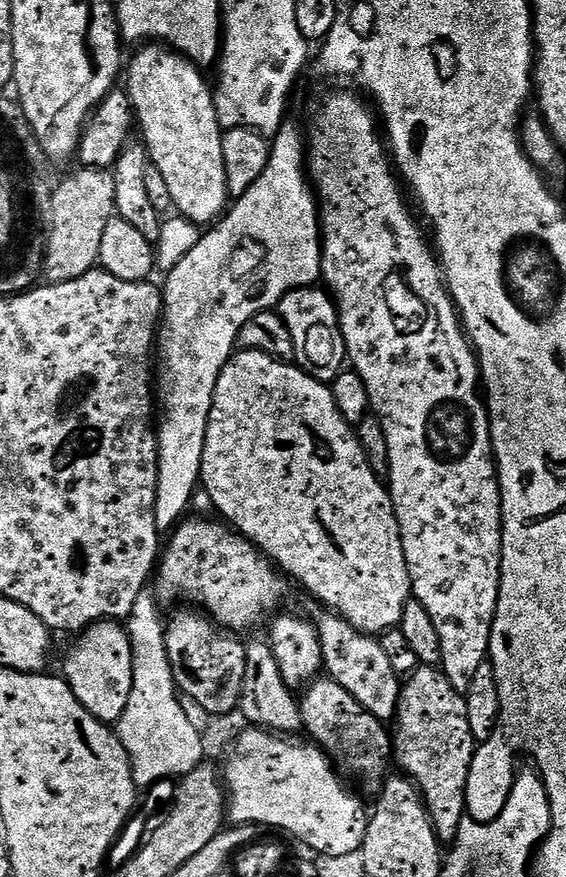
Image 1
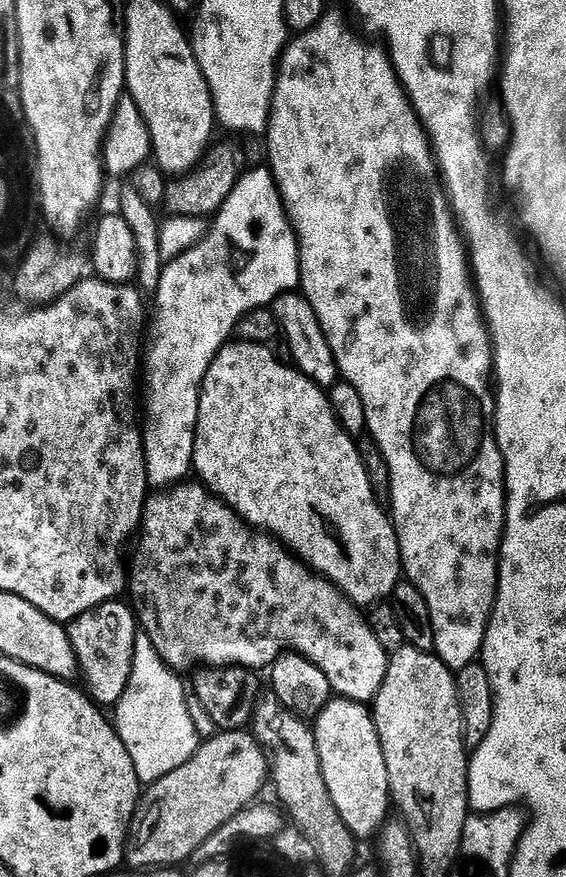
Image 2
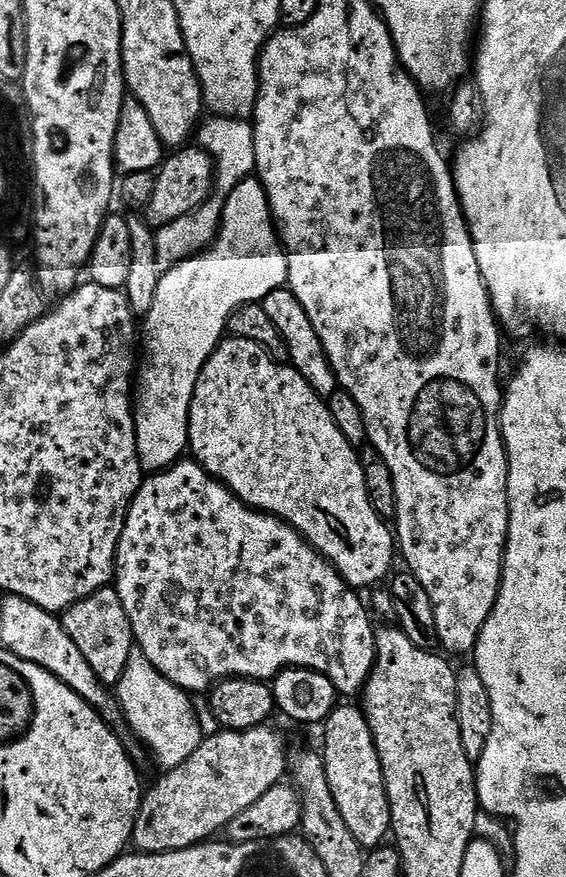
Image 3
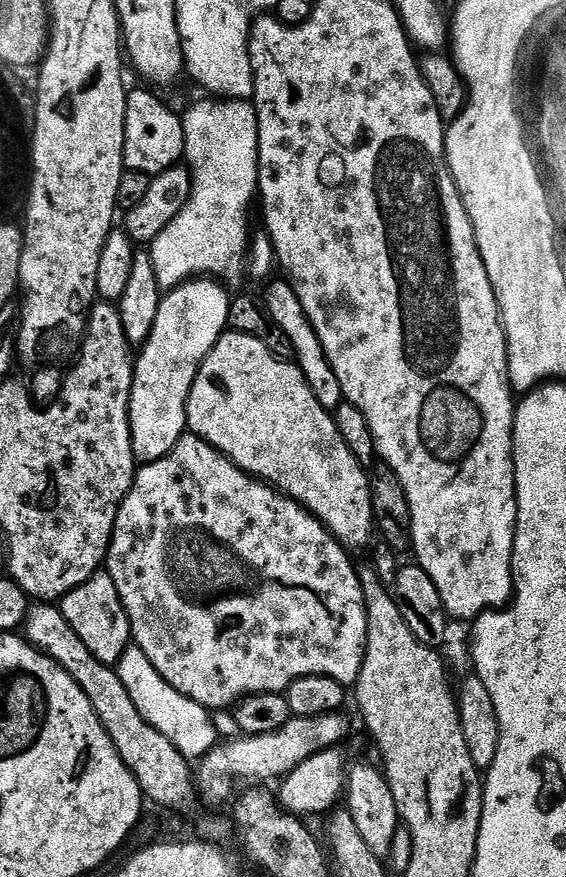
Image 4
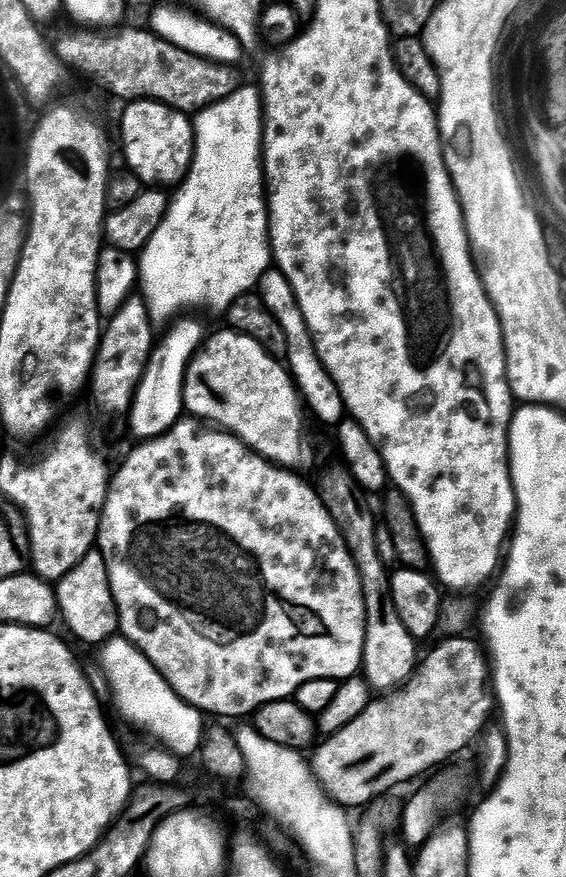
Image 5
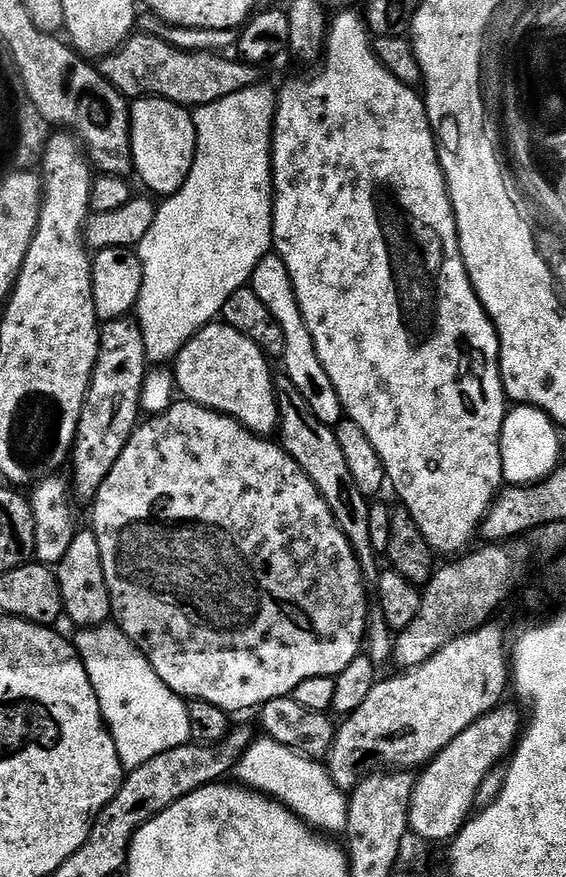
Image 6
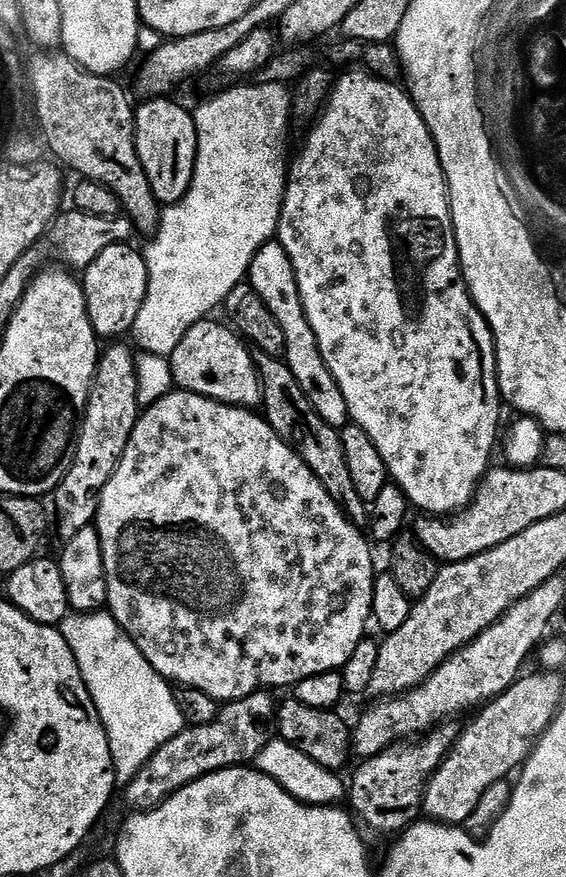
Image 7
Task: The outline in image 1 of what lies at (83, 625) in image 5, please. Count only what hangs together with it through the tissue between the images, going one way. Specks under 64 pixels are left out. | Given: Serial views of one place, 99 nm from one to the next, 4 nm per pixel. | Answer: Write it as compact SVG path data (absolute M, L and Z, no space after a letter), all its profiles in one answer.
M105 618L89 624L73 640L76 641L64 660L63 679L68 681L74 698L78 698L78 702L82 702L84 709L94 714L94 718L109 726L119 725L126 702L130 702L134 682L134 654L127 627Z

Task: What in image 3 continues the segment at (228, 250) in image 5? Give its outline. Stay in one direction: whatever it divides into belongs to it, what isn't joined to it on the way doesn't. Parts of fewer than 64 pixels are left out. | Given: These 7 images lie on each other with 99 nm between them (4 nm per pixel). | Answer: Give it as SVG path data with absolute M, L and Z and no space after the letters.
M216 116L208 119L199 125L198 144L212 156L215 164L215 194L212 194L200 208L186 214L185 217L178 218L177 221L170 222L169 225L156 232L158 262L164 270L182 263L183 260L189 260L191 256L197 256L216 239L216 233L220 230L220 217L224 214L225 198L243 180L249 179L256 170L253 125L248 120L233 120L230 116Z

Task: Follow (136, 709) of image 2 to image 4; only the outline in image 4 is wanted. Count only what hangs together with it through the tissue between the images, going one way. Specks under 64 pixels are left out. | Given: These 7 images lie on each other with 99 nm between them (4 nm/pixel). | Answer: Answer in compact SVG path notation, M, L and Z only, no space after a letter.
M128 647L114 667L122 678L122 686L126 686L130 698L134 698L138 714L142 714L142 718L146 718L146 722L150 722L154 730L166 734L166 738L174 742L174 746L182 755L199 758L216 747L218 735L212 721L212 712L174 690L174 686L170 686L170 682L163 680L158 670L154 670L150 658L146 658L146 654L142 654L140 648Z

